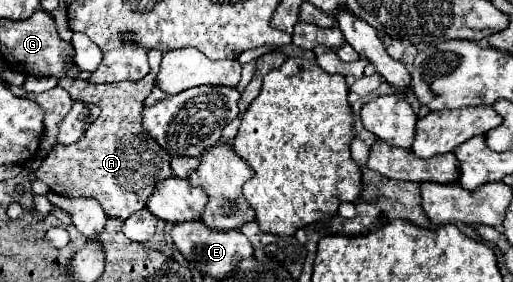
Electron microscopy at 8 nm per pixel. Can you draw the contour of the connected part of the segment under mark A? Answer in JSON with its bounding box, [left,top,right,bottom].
[35,49,171,219]

